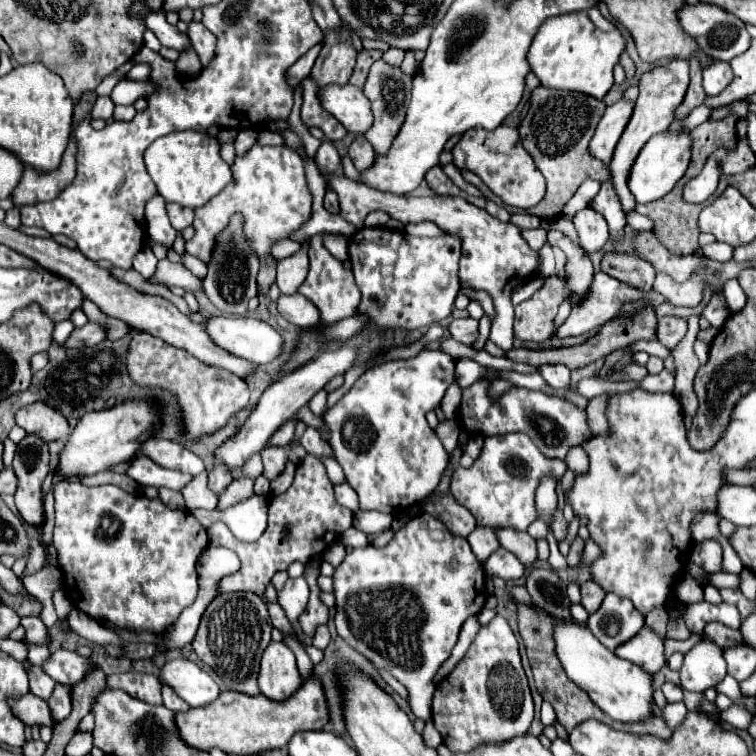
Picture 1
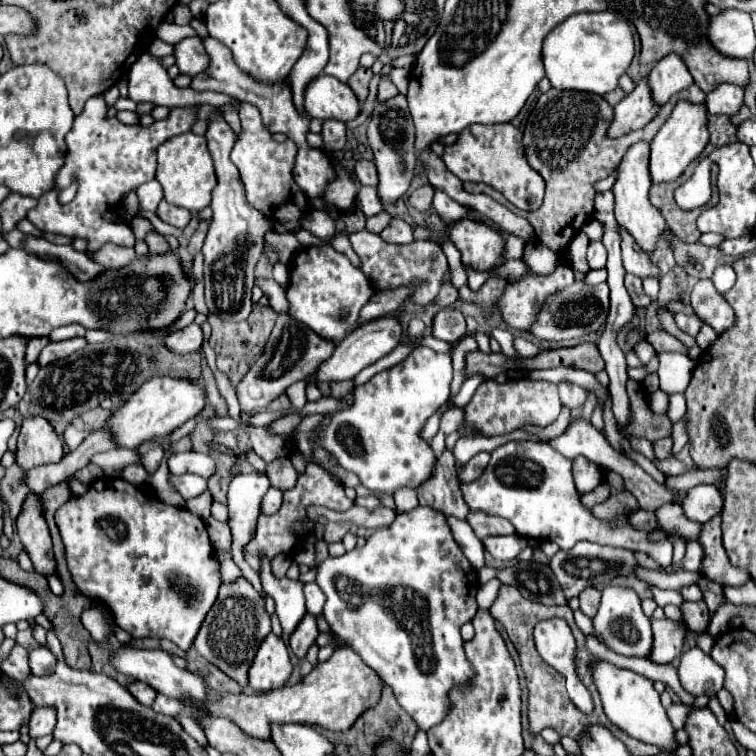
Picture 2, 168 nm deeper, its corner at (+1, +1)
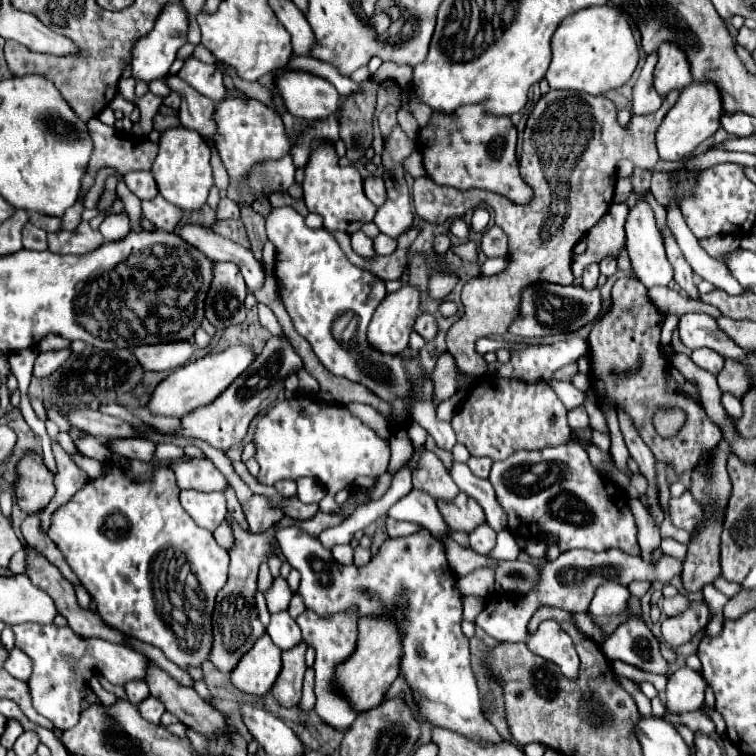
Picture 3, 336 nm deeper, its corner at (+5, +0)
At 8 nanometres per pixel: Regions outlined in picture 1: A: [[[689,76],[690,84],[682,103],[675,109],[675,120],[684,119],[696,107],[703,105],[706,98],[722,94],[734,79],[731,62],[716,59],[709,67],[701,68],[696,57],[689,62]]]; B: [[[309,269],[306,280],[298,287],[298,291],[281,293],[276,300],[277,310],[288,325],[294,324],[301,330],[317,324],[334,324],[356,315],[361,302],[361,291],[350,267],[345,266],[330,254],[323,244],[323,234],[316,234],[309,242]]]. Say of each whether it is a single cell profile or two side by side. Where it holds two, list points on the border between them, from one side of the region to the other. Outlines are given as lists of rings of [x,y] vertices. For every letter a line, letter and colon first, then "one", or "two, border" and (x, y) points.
A: two, border (703, 68), (702, 88), (707, 97)
B: two, border (296, 292), (303, 294), (315, 306), (320, 323)

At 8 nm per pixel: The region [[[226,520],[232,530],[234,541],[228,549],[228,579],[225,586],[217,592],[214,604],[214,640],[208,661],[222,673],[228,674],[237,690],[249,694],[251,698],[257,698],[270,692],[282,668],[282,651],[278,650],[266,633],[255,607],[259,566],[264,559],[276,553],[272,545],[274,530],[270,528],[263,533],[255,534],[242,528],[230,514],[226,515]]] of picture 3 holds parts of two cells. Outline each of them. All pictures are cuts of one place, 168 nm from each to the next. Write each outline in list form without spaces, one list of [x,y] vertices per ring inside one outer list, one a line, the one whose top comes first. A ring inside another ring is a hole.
[[[226,515],[228,526],[234,537],[233,545],[228,549],[230,558],[228,566],[228,579],[225,586],[217,592],[216,604],[212,616],[213,623],[213,645],[209,656],[209,662],[213,663],[222,673],[230,675],[235,670],[241,657],[253,647],[257,639],[261,638],[266,631],[264,625],[259,621],[257,607],[255,607],[255,593],[257,593],[257,573],[259,566],[268,556],[276,553],[273,547],[274,530],[267,529],[263,533],[255,534],[252,531],[242,528],[236,520]]]
[[[265,632],[241,657],[229,675],[230,681],[237,690],[257,698],[270,692],[281,668],[282,651]]]

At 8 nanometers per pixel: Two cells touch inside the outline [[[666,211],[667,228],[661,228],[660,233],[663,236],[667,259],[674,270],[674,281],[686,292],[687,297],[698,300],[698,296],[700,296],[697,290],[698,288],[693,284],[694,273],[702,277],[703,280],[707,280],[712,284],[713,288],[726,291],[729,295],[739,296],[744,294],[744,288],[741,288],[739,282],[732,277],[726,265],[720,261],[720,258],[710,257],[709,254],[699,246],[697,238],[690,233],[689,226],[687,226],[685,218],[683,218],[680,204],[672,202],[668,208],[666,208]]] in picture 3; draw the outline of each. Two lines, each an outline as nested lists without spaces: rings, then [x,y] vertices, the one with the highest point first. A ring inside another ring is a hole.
[[[672,202],[666,208],[667,228],[671,230],[675,236],[676,243],[687,258],[695,274],[702,277],[712,284],[713,288],[726,291],[732,296],[739,296],[745,293],[739,282],[732,277],[726,265],[720,261],[720,258],[710,257],[705,250],[699,246],[695,235],[690,233],[689,226],[683,218],[680,210],[680,204]]]
[[[661,228],[660,233],[663,236],[667,259],[674,270],[674,281],[686,292],[688,298],[698,300],[700,293],[696,285],[693,284],[694,271],[679,249],[675,236],[669,228]]]

